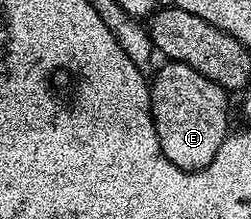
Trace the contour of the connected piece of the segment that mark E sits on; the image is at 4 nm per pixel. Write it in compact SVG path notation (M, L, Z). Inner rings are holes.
M166 60L165 66L151 77L149 86L149 102L153 112L155 131L159 135L159 147L163 147L163 155L188 173L200 173L215 159L215 155L221 149L230 132L229 126L229 97L230 94L219 85L200 74L199 71L187 63Z

